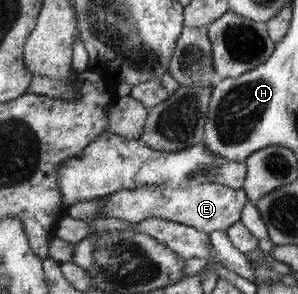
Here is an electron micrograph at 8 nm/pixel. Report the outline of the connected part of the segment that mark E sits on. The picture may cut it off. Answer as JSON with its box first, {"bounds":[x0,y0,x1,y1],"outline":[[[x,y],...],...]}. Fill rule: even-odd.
{"bounds":[67,184,248,235],"outline":[[[220,184],[191,186],[187,190],[148,186],[137,190],[119,190],[101,200],[77,202],[69,208],[67,215],[77,220],[117,218],[131,224],[139,224],[147,218],[159,218],[175,221],[210,235],[219,230],[231,229],[236,222],[240,221],[244,206],[248,202],[248,193],[243,188],[233,190]]]}

